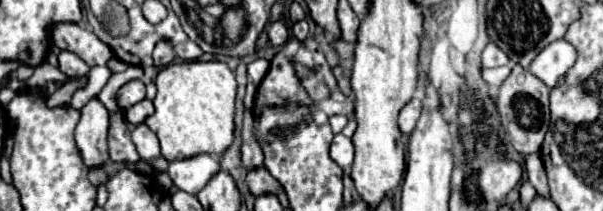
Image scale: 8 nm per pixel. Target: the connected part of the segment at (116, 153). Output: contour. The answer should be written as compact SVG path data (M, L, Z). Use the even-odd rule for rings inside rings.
M117 109L111 115L111 127L109 127L107 147L109 147L109 159L111 161L137 163L141 159L137 155L137 151L135 151L135 145L131 141L131 133L129 133L127 121L123 119L123 111L121 109Z

